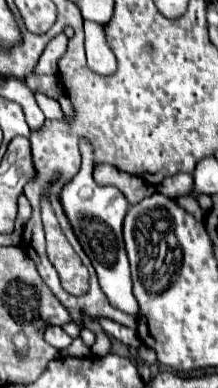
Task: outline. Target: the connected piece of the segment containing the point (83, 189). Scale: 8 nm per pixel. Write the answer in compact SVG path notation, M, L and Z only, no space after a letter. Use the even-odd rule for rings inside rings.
M74 177L70 183L66 183L60 191L60 203L64 207L64 213L82 245L86 255L90 257L98 281L102 285L102 291L106 293L108 301L118 307L120 311L126 311L130 315L138 315L138 301L132 293L132 278L124 241L122 241L122 219L128 209L128 201L122 193L118 193L116 187L100 187L92 177Z

